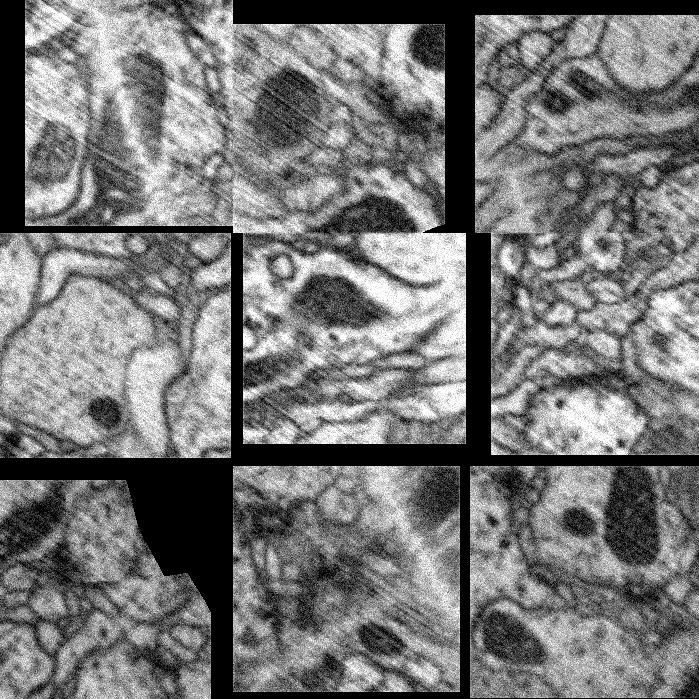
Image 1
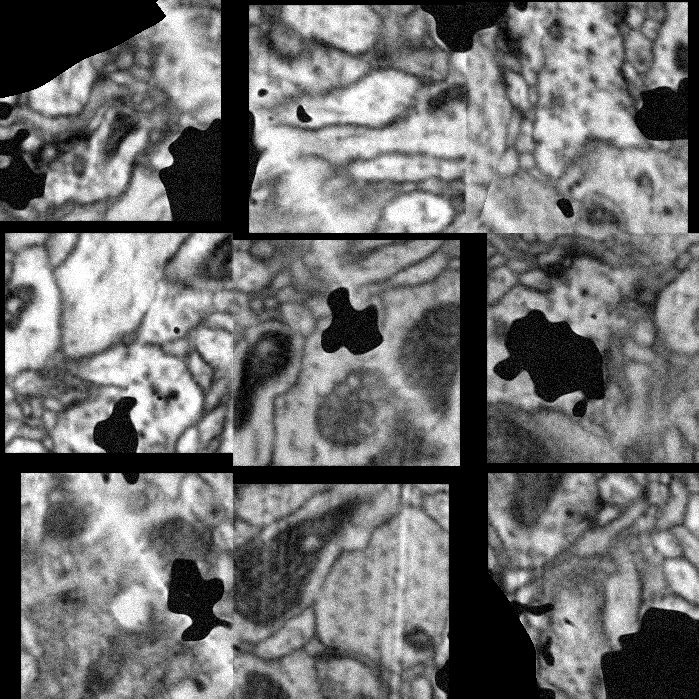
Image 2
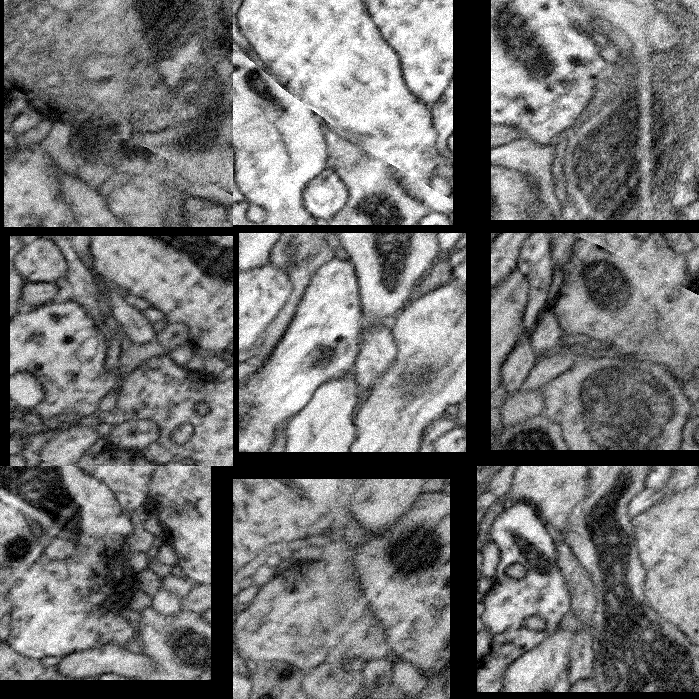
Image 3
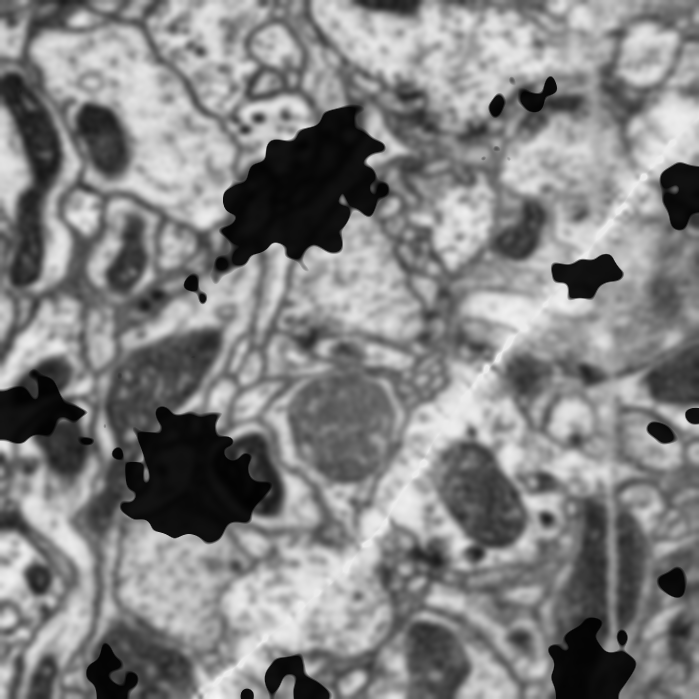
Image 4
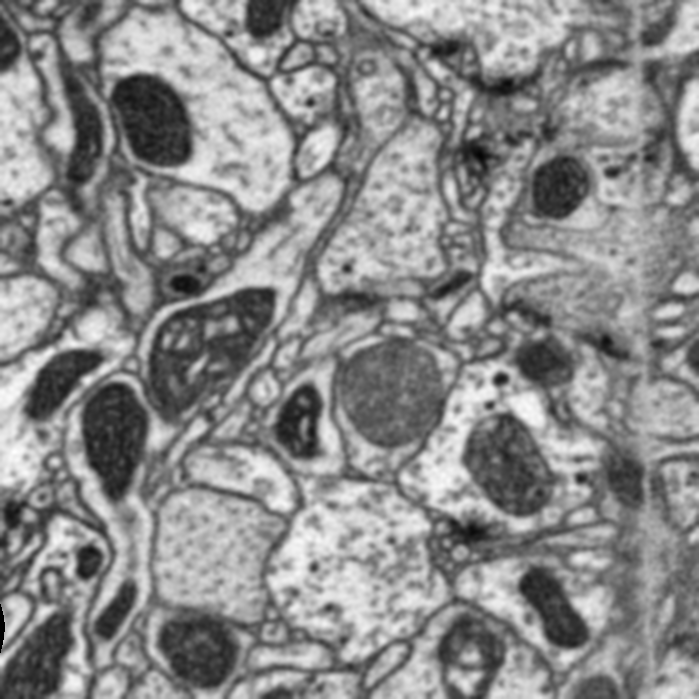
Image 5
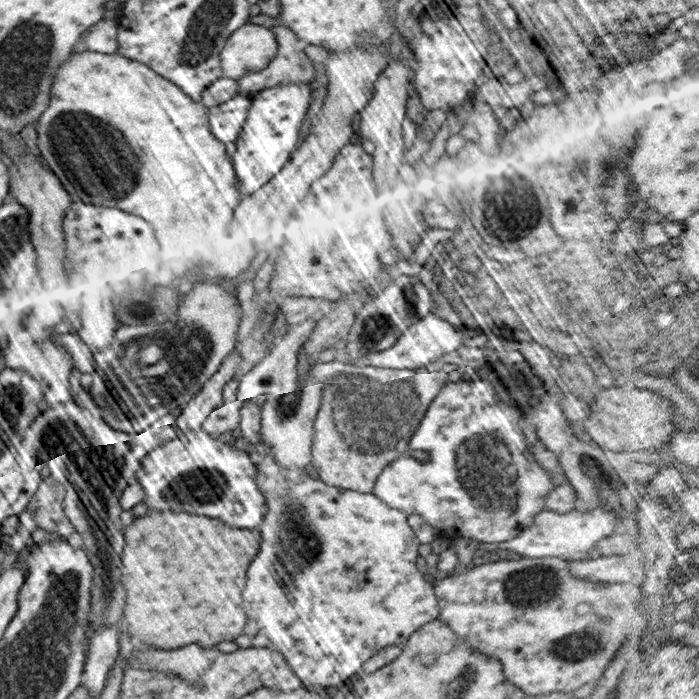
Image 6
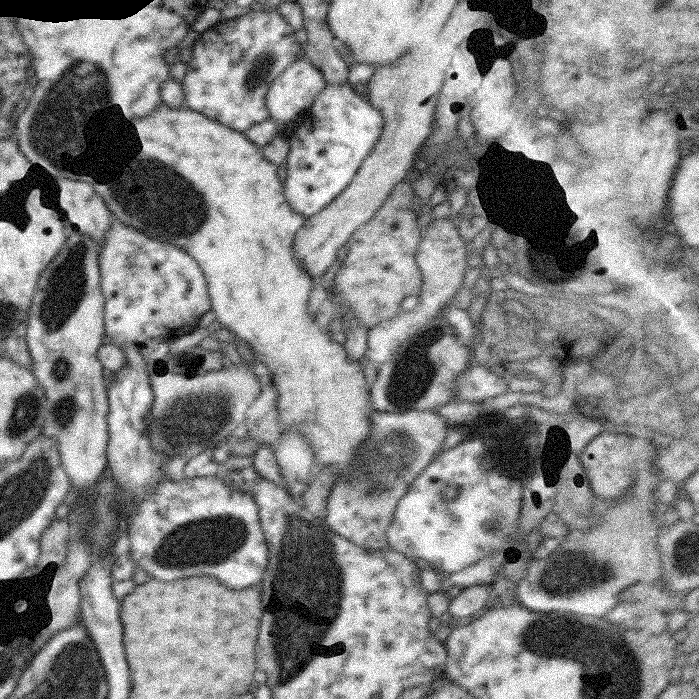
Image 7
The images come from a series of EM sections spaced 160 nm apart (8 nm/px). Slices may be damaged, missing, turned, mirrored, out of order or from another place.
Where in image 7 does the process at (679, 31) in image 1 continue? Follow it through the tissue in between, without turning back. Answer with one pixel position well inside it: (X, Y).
(177, 176)

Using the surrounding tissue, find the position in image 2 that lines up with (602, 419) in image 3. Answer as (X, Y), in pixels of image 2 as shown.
(338, 393)

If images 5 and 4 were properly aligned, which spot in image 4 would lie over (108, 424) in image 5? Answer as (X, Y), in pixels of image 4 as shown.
(58, 452)

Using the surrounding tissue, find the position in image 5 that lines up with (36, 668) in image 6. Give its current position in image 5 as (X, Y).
(53, 652)

